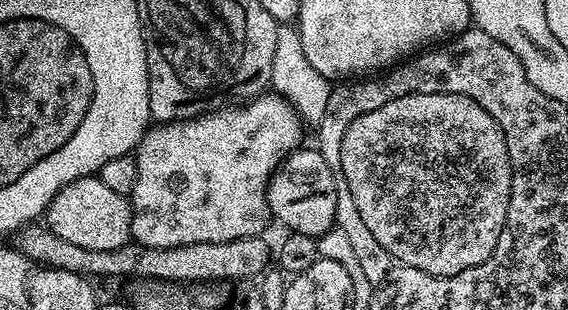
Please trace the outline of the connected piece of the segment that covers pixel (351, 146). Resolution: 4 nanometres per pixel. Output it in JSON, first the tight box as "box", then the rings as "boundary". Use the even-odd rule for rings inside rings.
{"box":[341,93,511,277],"boundary":[[[410,93],[385,103],[385,107],[377,107],[377,111],[369,111],[353,119],[353,123],[349,123],[349,131],[345,131],[345,139],[341,139],[341,171],[345,175],[345,183],[349,183],[349,191],[353,195],[353,203],[357,203],[361,220],[365,227],[369,227],[369,235],[381,243],[392,261],[417,267],[417,271],[425,271],[434,277],[452,277],[469,267],[485,263],[485,259],[493,255],[497,239],[501,239],[511,198],[511,160],[502,127],[472,97],[456,93]]]}

